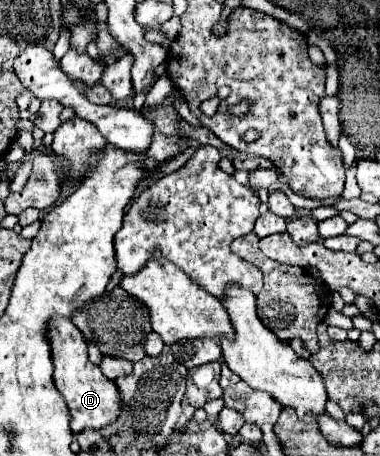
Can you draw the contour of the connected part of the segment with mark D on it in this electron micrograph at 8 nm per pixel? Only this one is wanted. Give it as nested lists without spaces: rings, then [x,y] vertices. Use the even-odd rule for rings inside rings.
[[[54,315],[46,323],[46,337],[50,343],[52,363],[54,363],[54,385],[62,393],[68,413],[70,413],[70,429],[74,435],[86,427],[106,427],[118,417],[118,389],[116,383],[106,379],[100,371],[100,367],[92,365],[86,351],[86,341],[82,339],[82,333],[70,323],[68,317]]]

